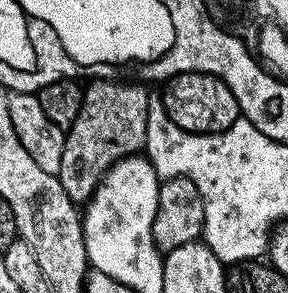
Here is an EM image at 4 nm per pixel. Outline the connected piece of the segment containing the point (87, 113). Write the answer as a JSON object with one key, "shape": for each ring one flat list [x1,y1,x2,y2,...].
{"shape":[[96,79,84,87,84,100,78,117,67,128,62,149,60,175,105,175,118,159,145,150,148,124,147,86,136,81,115,83,112,79]]}

